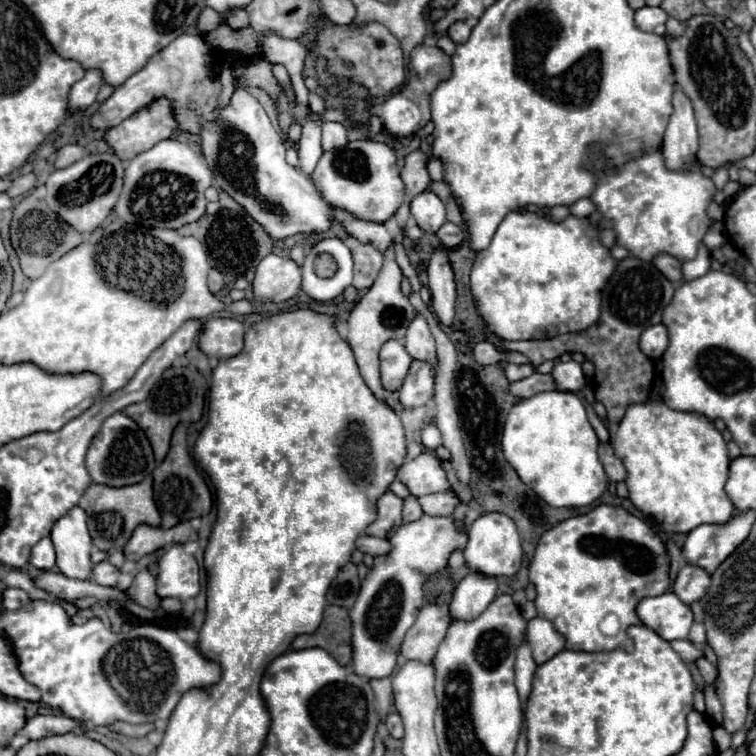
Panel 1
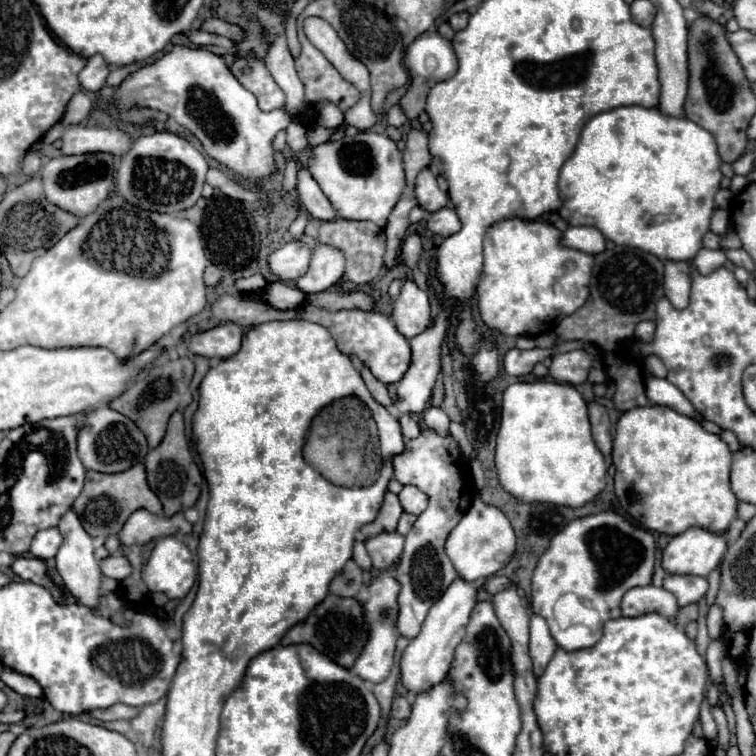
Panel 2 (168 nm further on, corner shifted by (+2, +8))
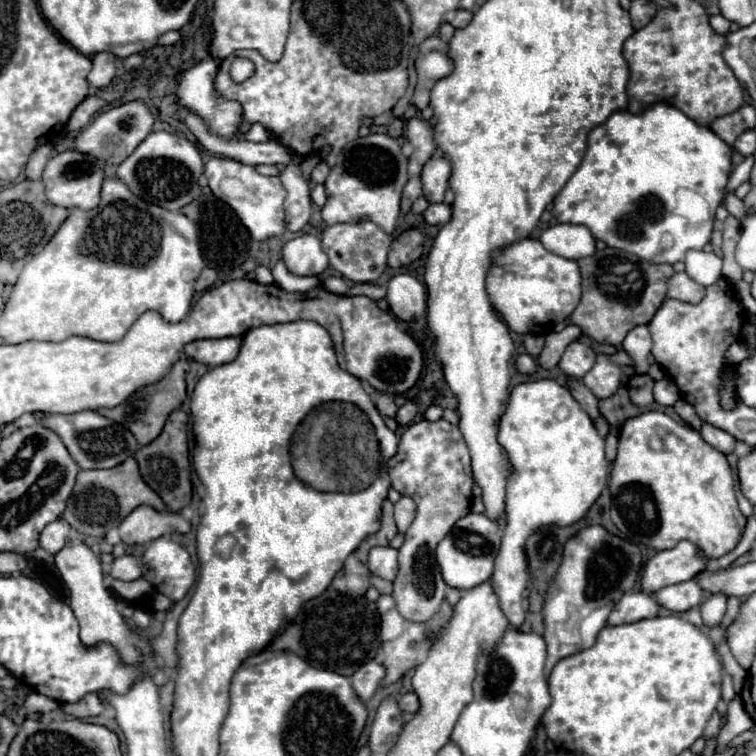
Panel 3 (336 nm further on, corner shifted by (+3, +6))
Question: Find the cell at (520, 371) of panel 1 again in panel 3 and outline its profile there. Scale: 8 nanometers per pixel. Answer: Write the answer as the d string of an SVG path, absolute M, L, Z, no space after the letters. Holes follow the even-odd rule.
M522 353L522 355L516 357L516 369L524 375L530 375L530 373L536 371L536 359L530 357L528 353Z

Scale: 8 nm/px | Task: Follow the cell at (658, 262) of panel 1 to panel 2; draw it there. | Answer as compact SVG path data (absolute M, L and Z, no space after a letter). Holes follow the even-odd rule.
M667 261L665 263L665 297L673 307L685 309L689 305L691 293L691 265L685 261Z

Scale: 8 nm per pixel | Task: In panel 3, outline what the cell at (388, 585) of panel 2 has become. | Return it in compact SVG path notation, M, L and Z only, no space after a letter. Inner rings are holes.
M370 661L370 663L364 663L352 675L352 687L362 701L368 701L374 695L374 691L380 687L382 679L384 679L384 665L378 661Z

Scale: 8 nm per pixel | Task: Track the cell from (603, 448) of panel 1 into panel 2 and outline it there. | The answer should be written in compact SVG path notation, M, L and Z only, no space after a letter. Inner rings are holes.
M597 401L587 403L587 407L589 407L589 421L591 421L591 429L593 429L593 439L595 439L597 447L603 451L603 455L609 455L613 449L613 437L609 433L609 429L611 429L609 413Z

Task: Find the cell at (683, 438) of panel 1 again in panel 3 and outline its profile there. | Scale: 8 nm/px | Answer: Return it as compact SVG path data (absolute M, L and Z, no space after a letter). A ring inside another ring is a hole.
M648 411L638 417L630 417L620 429L618 455L612 465L610 517L620 529L620 535L632 543L642 543L662 551L672 549L680 539L688 539L704 551L704 557L722 557L736 547L746 527L746 517L740 513L736 503L732 475L734 473L726 455L710 447L692 427L678 423L660 411Z

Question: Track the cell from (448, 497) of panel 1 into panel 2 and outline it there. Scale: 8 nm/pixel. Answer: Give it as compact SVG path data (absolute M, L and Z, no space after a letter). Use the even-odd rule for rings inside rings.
M405 485L399 493L399 501L401 501L401 507L405 513L413 513L413 515L421 515L425 509L427 509L427 495L421 493L417 487L413 485Z

